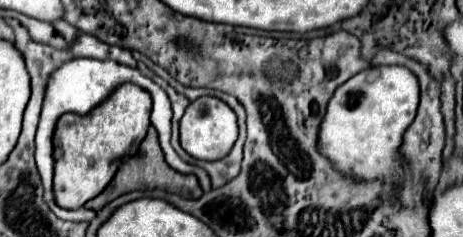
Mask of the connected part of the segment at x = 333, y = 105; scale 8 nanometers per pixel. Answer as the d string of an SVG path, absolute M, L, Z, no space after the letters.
M401 65L367 67L365 71L345 81L329 101L325 121L321 123L319 149L343 173L351 173L359 179L385 179L401 183L401 201L405 201L405 205L417 205L419 185L407 183L403 179L401 163L393 161L405 129L415 119L417 105L419 79L413 71Z

